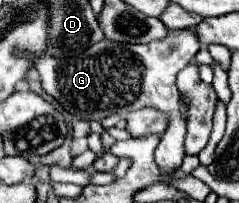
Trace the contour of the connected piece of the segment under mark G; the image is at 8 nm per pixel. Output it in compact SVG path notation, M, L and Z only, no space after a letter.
M174 30L170 32L164 40L152 40L150 44L120 44L120 42L110 42L110 40L100 40L94 46L90 46L86 52L66 58L66 60L58 60L58 58L50 58L50 56L32 56L28 52L18 52L22 56L26 56L32 66L38 70L40 74L40 84L42 90L46 94L50 94L54 100L58 100L62 104L62 108L66 112L70 112L72 116L80 118L80 120L98 120L102 122L106 116L118 114L118 116L126 116L132 110L142 110L142 108L156 108L160 112L164 112L168 116L168 128L164 130L164 134L160 136L160 144L156 146L156 162L158 166L162 166L162 170L178 170L184 158L184 136L186 136L186 120L180 114L180 94L176 88L176 76L182 68L186 68L186 64L192 62L192 58L196 56L196 52L202 48L200 38L196 36L194 30Z

